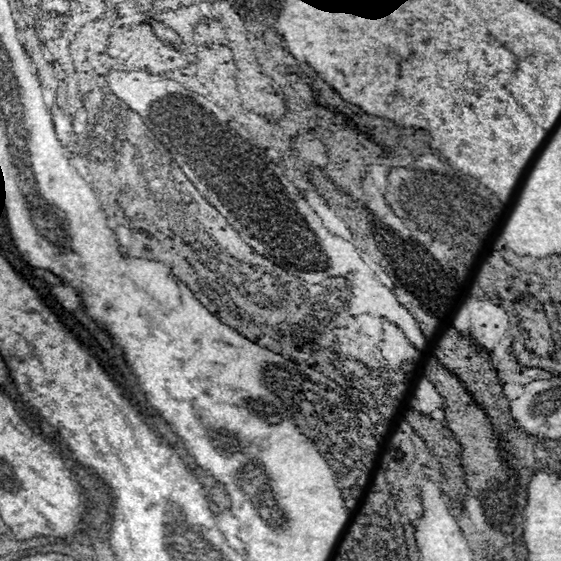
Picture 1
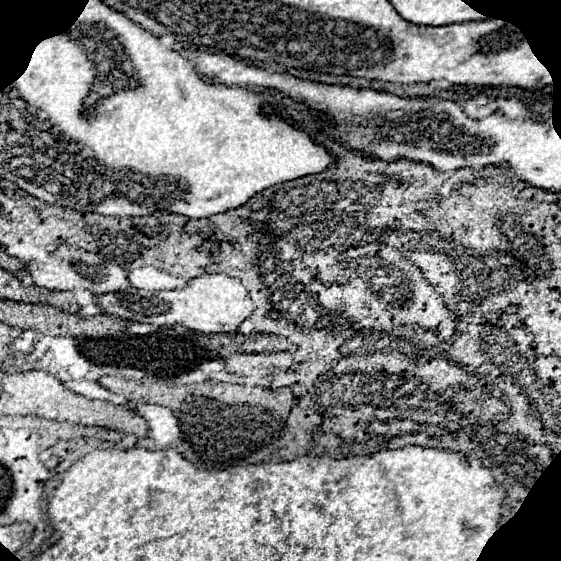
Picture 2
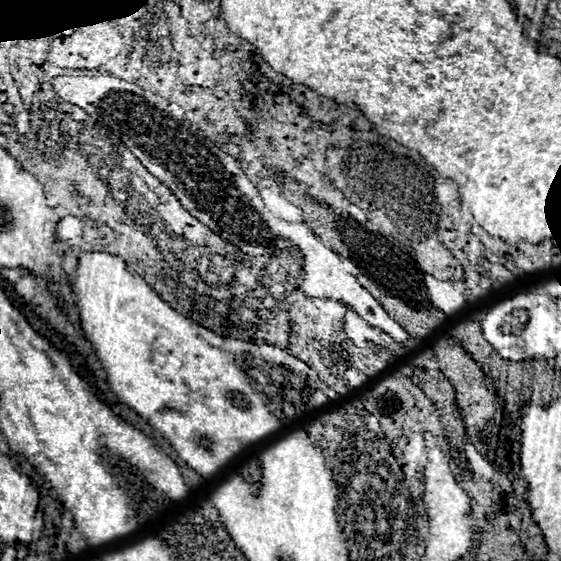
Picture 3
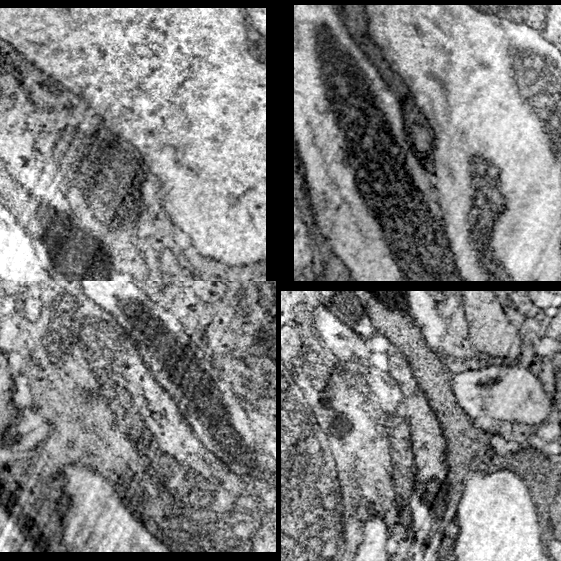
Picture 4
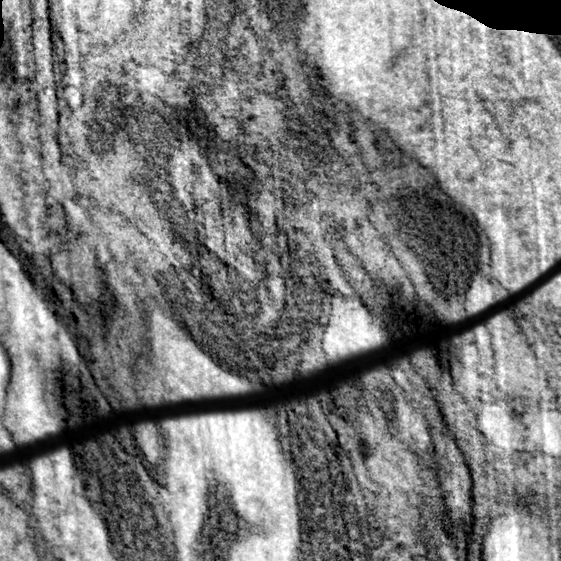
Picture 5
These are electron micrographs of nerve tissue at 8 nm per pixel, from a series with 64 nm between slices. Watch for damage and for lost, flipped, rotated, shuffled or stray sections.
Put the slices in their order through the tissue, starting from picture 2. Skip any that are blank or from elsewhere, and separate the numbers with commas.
2, 5, 4, 3, 1

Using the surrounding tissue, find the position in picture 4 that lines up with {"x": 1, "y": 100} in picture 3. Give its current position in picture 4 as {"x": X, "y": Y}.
{"x": 17, "y": 281}

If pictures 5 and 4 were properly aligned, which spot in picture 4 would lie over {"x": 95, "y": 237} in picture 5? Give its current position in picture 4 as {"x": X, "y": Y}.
{"x": 53, "y": 444}

